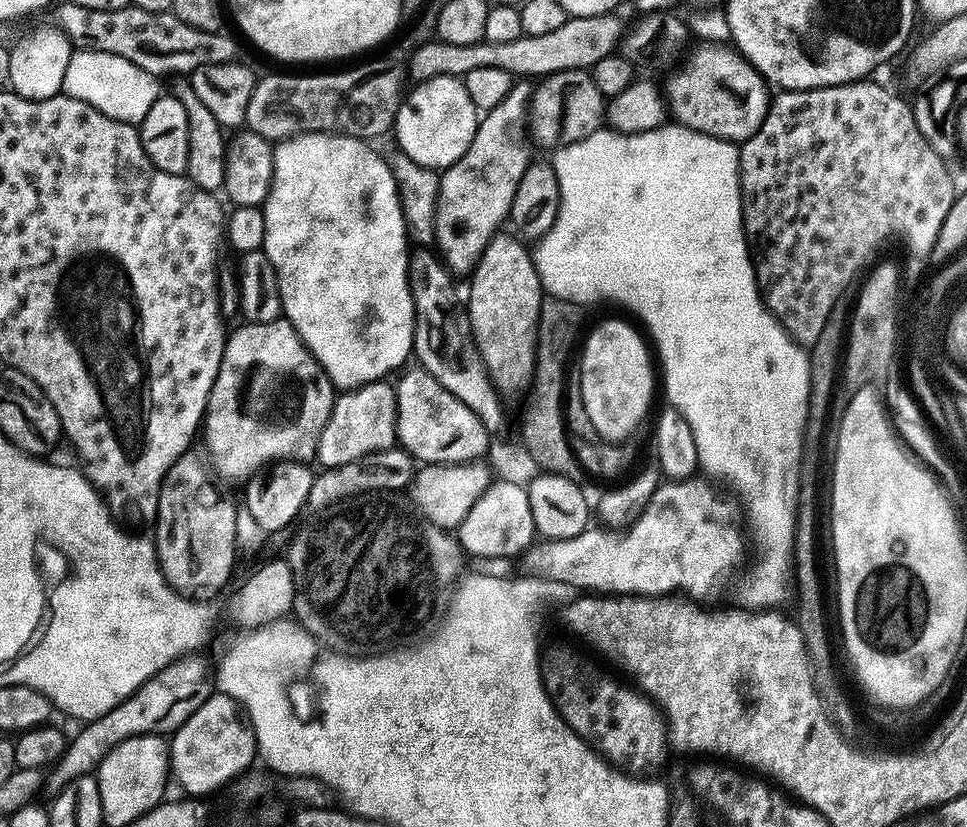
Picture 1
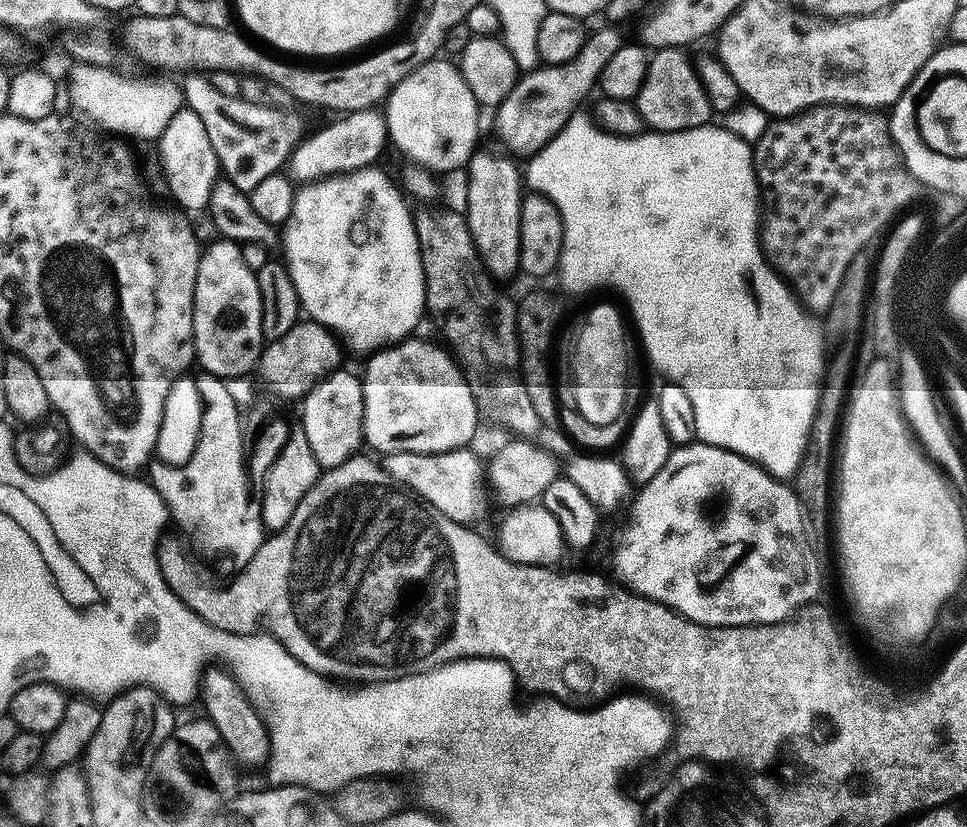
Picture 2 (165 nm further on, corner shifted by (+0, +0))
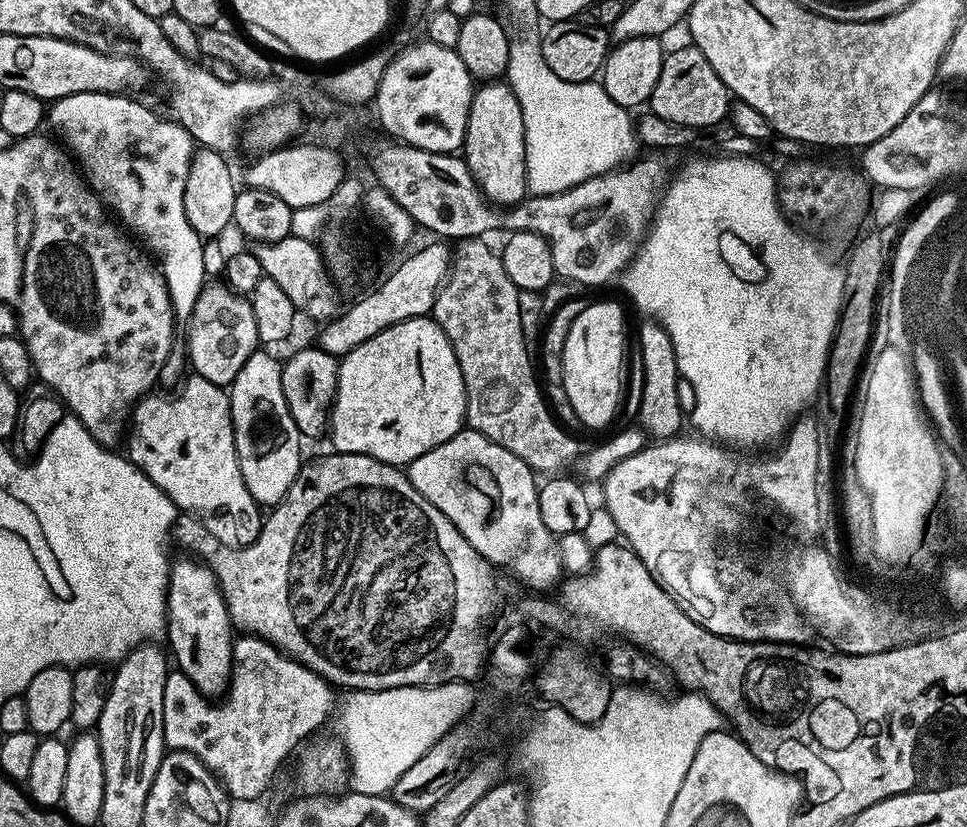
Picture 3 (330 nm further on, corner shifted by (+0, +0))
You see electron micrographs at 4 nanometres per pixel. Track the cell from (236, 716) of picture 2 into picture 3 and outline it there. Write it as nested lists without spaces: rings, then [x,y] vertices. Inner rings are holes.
[[[173,559],[168,570],[168,627],[166,629],[166,641],[168,640],[169,645],[167,644],[167,647],[170,649],[170,652],[170,647],[172,647],[172,652],[176,655],[175,667],[182,674],[186,674],[186,678],[190,678],[190,682],[194,682],[194,686],[201,694],[209,698],[220,698],[227,693],[228,681],[232,679],[232,641],[234,639],[232,615],[228,613],[228,607],[224,601],[224,594],[220,591],[220,583],[216,581],[216,575],[212,573],[211,567],[209,567],[207,563],[201,562],[199,559],[188,559],[192,560]]]

